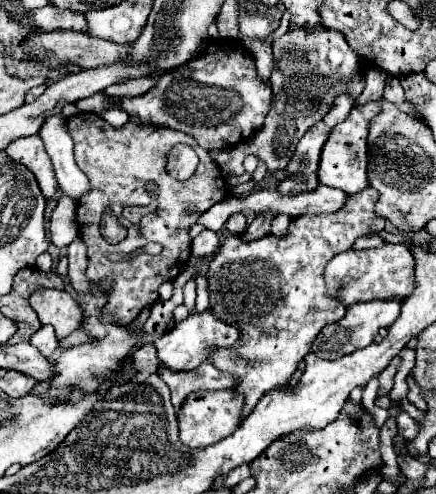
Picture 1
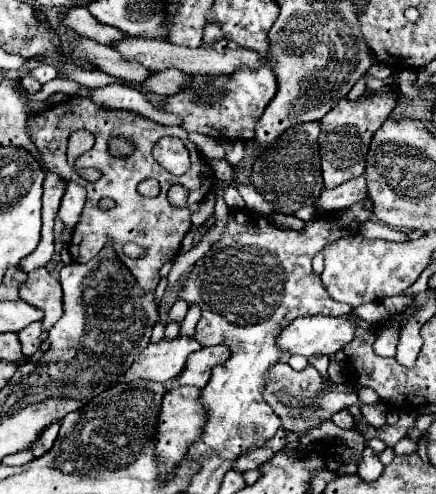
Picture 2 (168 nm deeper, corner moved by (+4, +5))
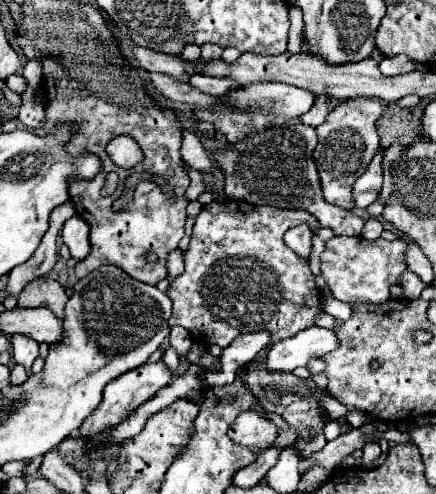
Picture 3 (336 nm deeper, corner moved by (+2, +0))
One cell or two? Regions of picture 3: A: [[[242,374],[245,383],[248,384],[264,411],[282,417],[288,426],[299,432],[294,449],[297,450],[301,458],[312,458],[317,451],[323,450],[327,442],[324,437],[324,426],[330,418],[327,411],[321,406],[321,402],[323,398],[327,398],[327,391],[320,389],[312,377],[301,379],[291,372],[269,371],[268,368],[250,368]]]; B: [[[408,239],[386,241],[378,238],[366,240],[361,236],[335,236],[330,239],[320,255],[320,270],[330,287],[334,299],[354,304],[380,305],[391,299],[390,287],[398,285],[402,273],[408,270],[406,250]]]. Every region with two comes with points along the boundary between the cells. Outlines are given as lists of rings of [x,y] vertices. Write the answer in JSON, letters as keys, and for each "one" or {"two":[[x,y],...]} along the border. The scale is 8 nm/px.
{"A":"one","B":"one"}

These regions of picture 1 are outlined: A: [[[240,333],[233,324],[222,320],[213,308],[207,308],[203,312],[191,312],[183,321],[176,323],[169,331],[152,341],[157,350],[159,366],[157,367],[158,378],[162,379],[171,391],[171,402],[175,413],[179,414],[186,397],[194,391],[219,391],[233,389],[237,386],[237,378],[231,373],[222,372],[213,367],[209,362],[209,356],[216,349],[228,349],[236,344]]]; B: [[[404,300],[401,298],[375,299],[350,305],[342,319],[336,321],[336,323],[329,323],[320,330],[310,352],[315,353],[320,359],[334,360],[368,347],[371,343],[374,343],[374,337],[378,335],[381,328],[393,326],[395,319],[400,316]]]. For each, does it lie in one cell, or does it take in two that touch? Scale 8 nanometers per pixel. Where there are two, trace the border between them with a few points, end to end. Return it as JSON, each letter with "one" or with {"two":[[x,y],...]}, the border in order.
{"A":{"two":[[208,362],[204,361],[189,370],[176,370],[169,366],[160,365]]},"B":"one"}

